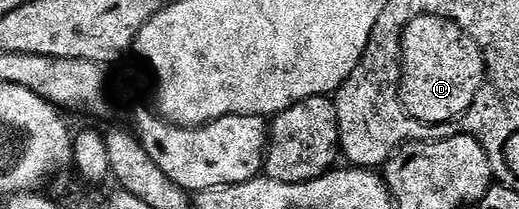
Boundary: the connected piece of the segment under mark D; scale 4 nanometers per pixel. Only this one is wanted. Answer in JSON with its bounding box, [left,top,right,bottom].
[398,16,484,124]

